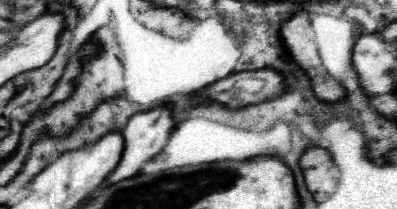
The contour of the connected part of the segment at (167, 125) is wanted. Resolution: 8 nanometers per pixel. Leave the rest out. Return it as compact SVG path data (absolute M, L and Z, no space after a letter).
M158 106L158 108L152 108L152 110L146 110L146 112L138 112L134 114L126 128L122 130L124 134L124 154L122 154L122 160L120 164L116 166L116 170L108 176L108 180L104 184L112 184L112 182L120 182L124 178L132 178L140 172L140 168L144 166L144 162L152 160L166 144L168 144L168 138L172 136L172 130L176 128L176 120L172 116L172 106Z

